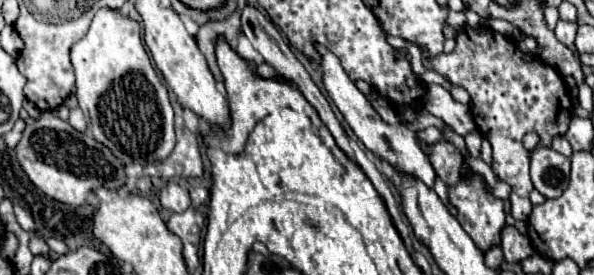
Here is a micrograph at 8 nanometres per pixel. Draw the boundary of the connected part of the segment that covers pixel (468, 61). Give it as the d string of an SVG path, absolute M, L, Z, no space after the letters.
M464 27L456 37L456 47L450 55L440 53L430 61L430 67L444 75L450 83L464 87L470 93L470 107L478 131L492 145L492 171L494 175L512 187L510 203L512 217L516 221L526 221L532 203L528 199L534 189L530 181L530 151L524 149L522 137L528 131L536 131L542 141L540 145L550 147L554 135L564 135L568 129L568 119L574 111L568 87L562 75L546 65L538 55L528 55L518 49L518 45L496 31Z

